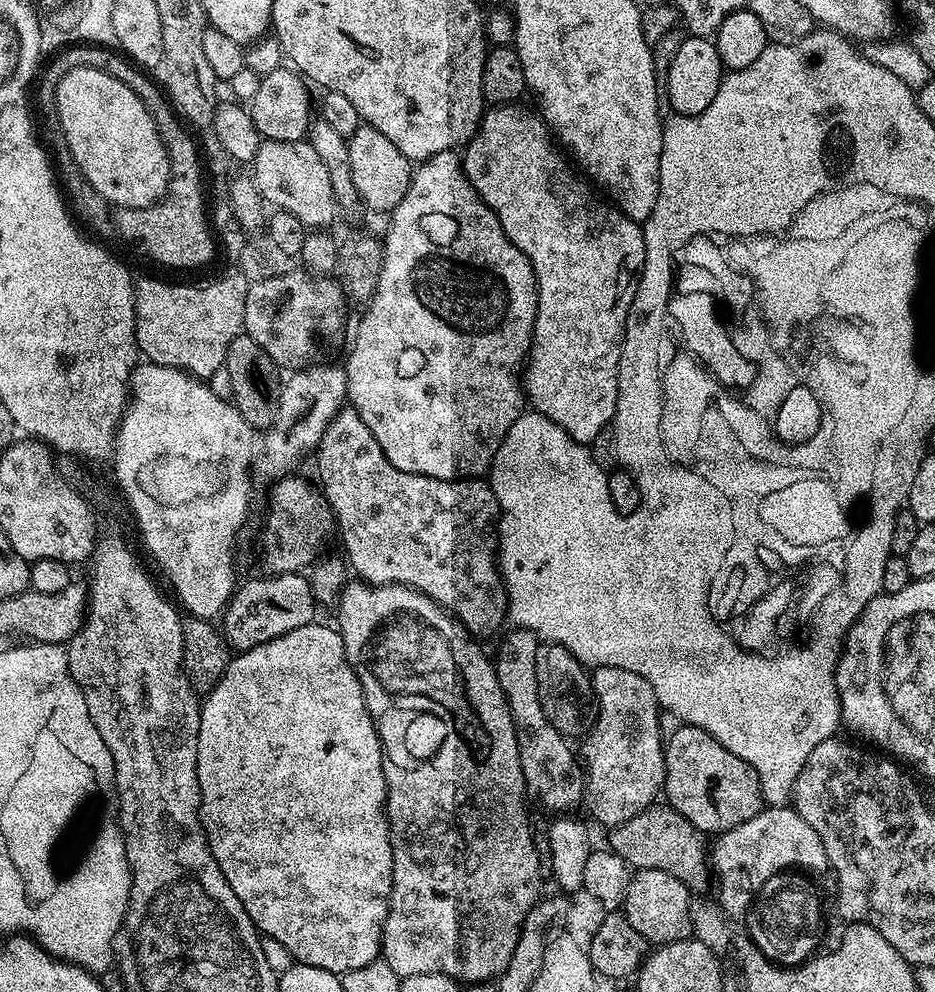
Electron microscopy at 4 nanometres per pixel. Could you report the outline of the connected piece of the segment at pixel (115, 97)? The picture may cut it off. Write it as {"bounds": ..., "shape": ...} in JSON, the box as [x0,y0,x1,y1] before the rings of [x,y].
{"bounds":[56,69,170,208],"shape":[[[72,69],[57,82],[56,104],[58,118],[61,120],[76,167],[82,170],[84,179],[94,186],[98,194],[102,194],[102,198],[108,200],[109,205],[145,208],[163,198],[168,191],[170,175],[168,155],[150,110],[146,110],[146,106],[130,86],[100,69]]]}

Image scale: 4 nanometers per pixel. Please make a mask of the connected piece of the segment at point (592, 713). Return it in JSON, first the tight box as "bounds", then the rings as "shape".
{"bounds":[537,642,598,738],"shape":[[[544,642],[537,650],[537,690],[546,718],[565,738],[583,737],[585,726],[596,722],[598,705],[596,691],[592,689],[592,678],[585,661],[571,652],[564,642]]]}

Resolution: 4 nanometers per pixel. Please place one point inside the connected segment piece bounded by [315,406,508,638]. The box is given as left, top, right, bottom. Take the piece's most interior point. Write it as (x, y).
(440, 537)

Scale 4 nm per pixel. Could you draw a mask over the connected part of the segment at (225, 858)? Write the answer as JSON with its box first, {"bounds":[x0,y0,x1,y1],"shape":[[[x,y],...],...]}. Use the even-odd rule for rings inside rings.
{"bounds":[196,622,392,974],"shape":[[[313,622],[306,626],[298,626],[298,630],[290,630],[290,634],[282,634],[262,646],[254,646],[250,650],[231,657],[229,666],[225,673],[222,674],[221,680],[217,682],[212,692],[209,692],[209,694],[203,697],[200,706],[200,729],[198,730],[198,746],[196,747],[198,750],[198,762],[196,763],[196,769],[198,770],[198,786],[200,787],[200,818],[204,822],[204,833],[208,839],[208,845],[214,854],[214,858],[218,862],[218,866],[222,870],[222,874],[226,874],[226,882],[230,882],[230,890],[234,890],[234,894],[238,894],[238,902],[242,902],[246,914],[250,914],[250,918],[256,924],[256,931],[264,936],[274,938],[278,942],[282,942],[282,946],[286,946],[286,950],[290,950],[293,961],[297,964],[318,966],[327,972],[343,974],[348,971],[358,970],[360,967],[374,962],[381,955],[380,939],[384,933],[384,923],[388,917],[388,896],[392,893],[392,847],[390,846],[390,834],[388,833],[388,787],[386,786],[386,778],[384,777],[385,755],[380,743],[381,733],[378,731],[378,725],[376,721],[373,720],[370,710],[366,706],[366,698],[362,694],[362,686],[350,666],[339,631],[337,631],[335,627],[329,626],[329,628],[327,628],[326,625],[320,623],[321,622]],[[304,818],[310,818],[310,826],[314,824],[314,830],[316,830],[316,832],[326,832],[326,836],[328,836],[328,834],[334,834],[334,836],[338,838],[338,840],[330,840],[330,842],[336,842],[336,846],[344,846],[342,850],[348,852],[348,856],[350,856],[350,870],[352,870],[352,862],[354,862],[354,870],[356,870],[356,860],[358,860],[358,880],[344,880],[344,884],[340,884],[342,880],[336,880],[336,884],[334,884],[334,880],[332,880],[332,884],[322,884],[324,888],[328,888],[328,892],[324,892],[324,894],[328,894],[328,896],[322,898],[324,902],[308,902],[310,906],[286,906],[288,902],[284,902],[284,878],[280,878],[280,898],[282,898],[282,900],[278,900],[278,834],[296,834],[298,830],[304,830],[304,826],[302,826]]]}

